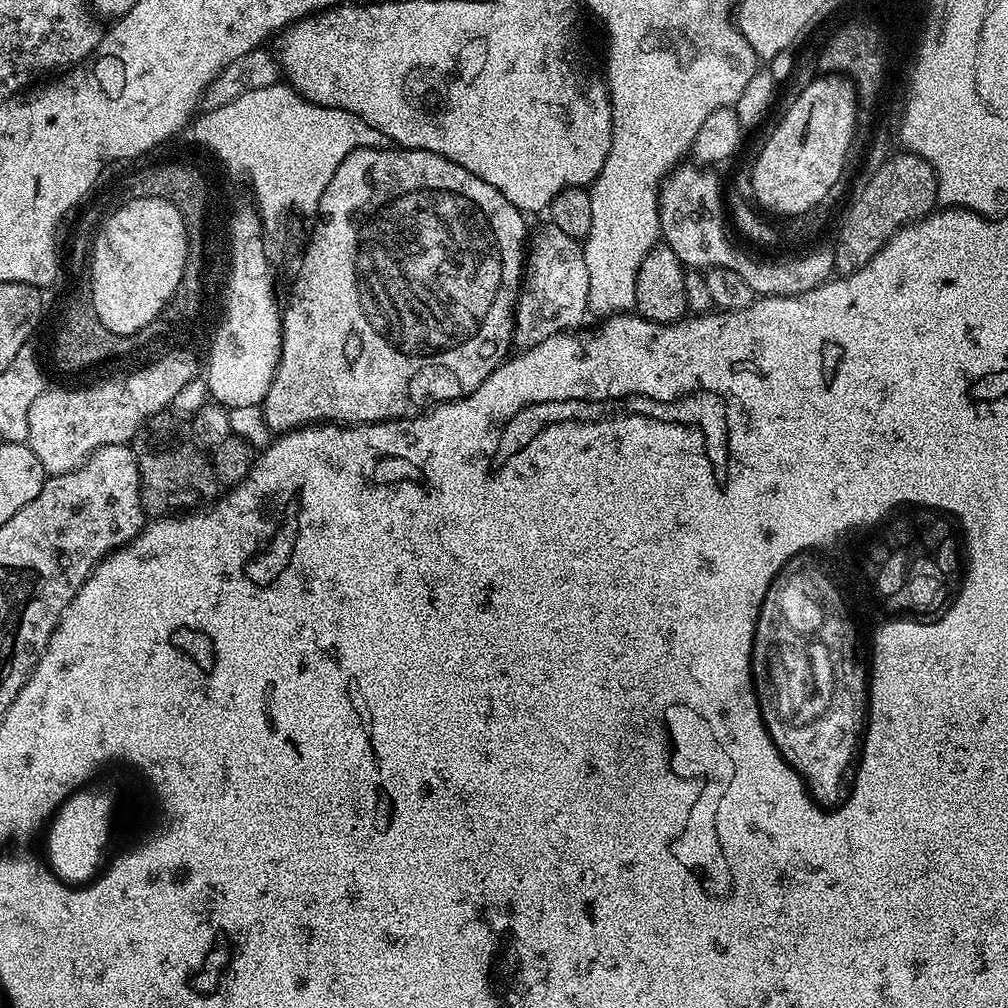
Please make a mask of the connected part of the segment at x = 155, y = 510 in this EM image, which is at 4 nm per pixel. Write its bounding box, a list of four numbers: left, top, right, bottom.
[140,442,221,518]

